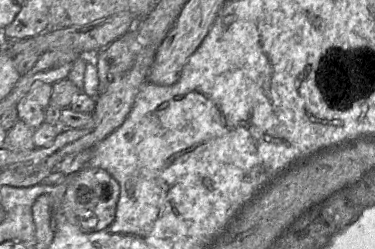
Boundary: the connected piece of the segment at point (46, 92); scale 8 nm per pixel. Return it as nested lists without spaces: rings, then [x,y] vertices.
[[[35,82],[16,105],[18,119],[32,130],[44,123],[46,108],[50,103],[52,84]]]

